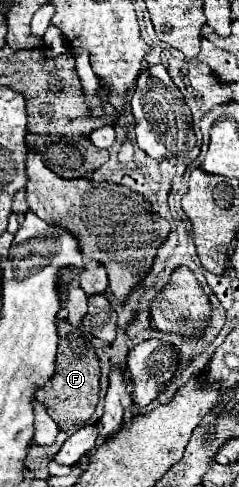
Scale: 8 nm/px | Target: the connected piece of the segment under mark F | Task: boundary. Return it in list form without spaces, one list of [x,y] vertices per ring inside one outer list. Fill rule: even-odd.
[[[57,318],[57,332],[59,332],[59,348],[57,348],[57,368],[49,382],[35,392],[37,400],[45,404],[49,416],[57,422],[59,430],[69,430],[71,426],[85,424],[97,406],[99,394],[99,360],[91,342],[85,334],[71,326],[67,318]]]

